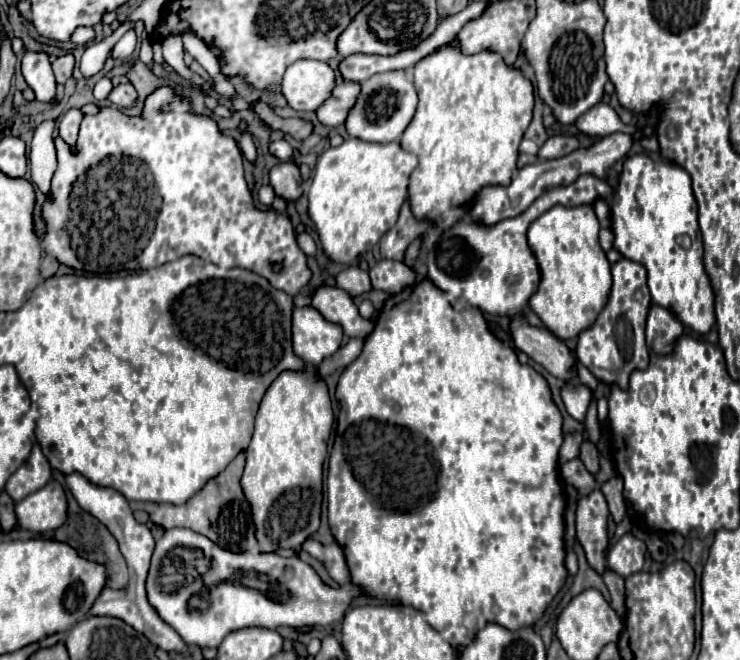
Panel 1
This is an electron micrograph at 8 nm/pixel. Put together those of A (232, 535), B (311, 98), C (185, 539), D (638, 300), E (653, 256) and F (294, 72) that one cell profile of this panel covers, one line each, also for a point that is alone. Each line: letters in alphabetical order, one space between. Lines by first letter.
A
B F
C
D
E

